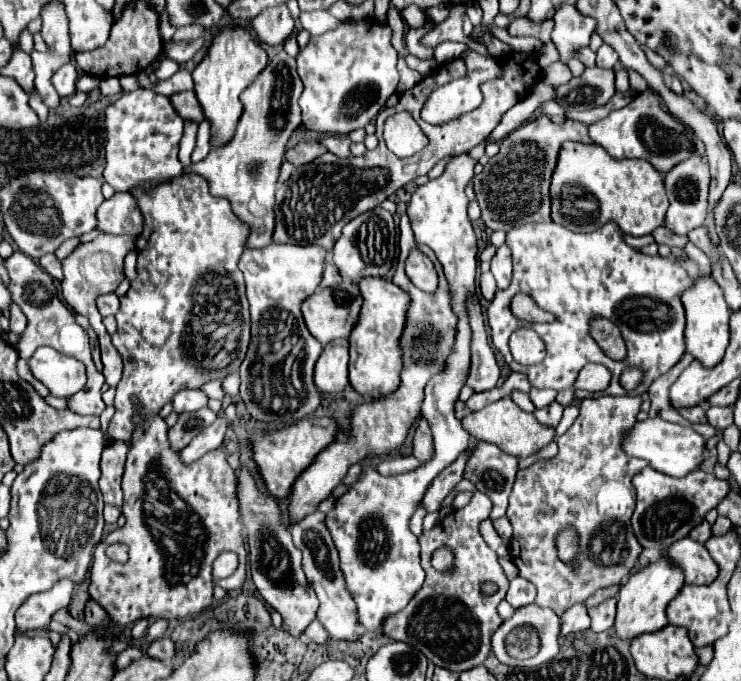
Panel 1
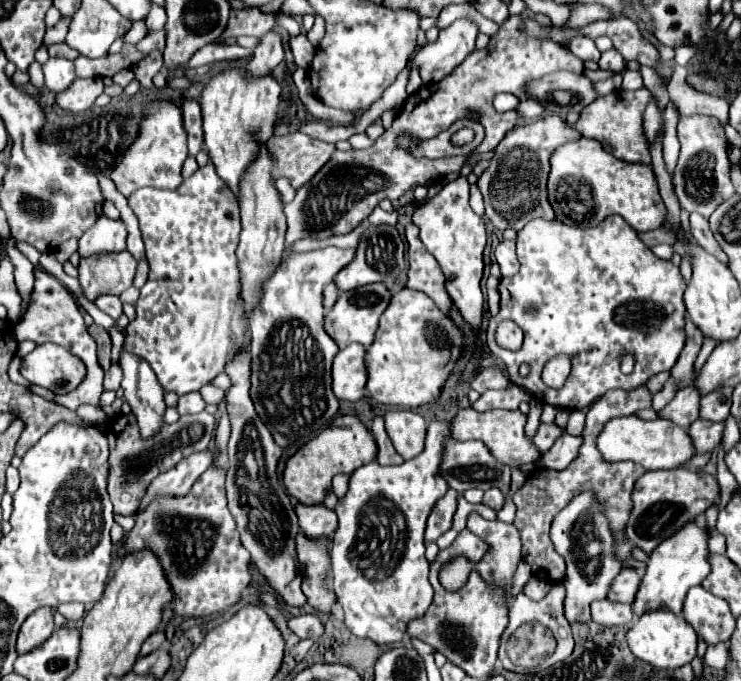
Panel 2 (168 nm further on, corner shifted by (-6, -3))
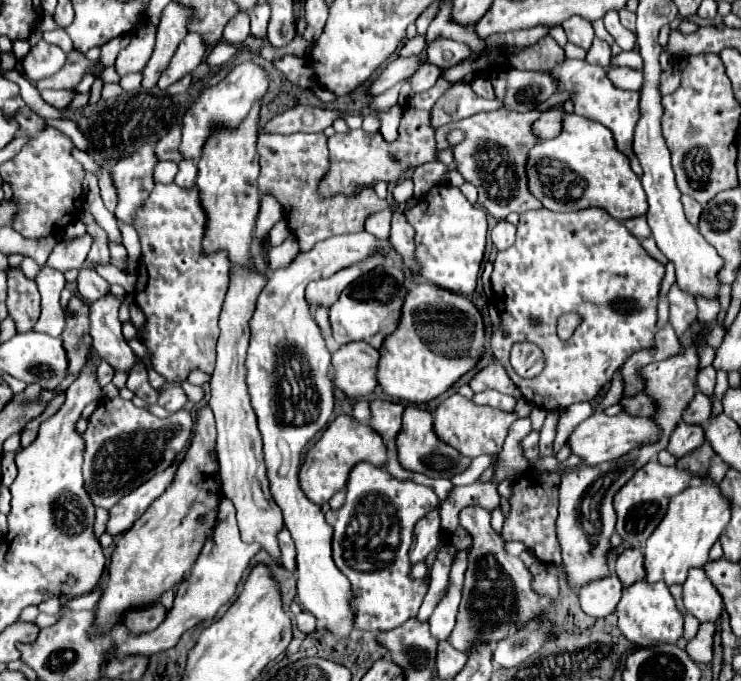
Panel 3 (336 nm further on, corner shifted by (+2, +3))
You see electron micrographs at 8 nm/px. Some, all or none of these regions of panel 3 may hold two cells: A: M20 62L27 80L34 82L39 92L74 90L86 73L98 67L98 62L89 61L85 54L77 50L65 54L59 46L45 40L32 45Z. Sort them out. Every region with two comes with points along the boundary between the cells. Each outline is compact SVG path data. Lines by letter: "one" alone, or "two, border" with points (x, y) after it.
A: two, border (67, 54), (66, 61), (59, 70), (50, 76), (41, 78), (35, 83)

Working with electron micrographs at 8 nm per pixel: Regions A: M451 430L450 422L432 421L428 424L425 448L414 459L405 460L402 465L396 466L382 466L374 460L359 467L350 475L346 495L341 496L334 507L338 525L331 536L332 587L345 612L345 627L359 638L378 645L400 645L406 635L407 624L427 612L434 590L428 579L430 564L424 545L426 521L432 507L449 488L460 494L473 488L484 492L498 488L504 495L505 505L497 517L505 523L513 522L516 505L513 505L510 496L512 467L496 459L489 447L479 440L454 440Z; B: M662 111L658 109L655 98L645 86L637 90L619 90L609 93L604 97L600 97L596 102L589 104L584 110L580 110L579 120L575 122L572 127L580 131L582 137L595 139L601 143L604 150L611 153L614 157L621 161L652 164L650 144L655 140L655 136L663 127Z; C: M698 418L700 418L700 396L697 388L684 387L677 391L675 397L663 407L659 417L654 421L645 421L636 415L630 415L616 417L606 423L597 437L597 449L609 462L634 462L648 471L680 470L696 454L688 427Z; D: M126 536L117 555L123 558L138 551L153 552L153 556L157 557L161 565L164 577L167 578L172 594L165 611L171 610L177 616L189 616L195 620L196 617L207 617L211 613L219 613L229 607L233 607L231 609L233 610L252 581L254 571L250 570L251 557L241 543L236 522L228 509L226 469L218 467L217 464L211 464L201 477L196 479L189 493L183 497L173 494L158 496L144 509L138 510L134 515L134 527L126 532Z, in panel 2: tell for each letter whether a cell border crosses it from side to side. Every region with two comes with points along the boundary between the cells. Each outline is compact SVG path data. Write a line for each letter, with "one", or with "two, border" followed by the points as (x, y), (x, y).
A: two, border (452, 438), (445, 442), (444, 455), (440, 467), (440, 474), (449, 487)
B: two, border (652, 98), (644, 109), (643, 114), (644, 133), (650, 143)
C: two, border (659, 416), (667, 418), (687, 429)
D: one

